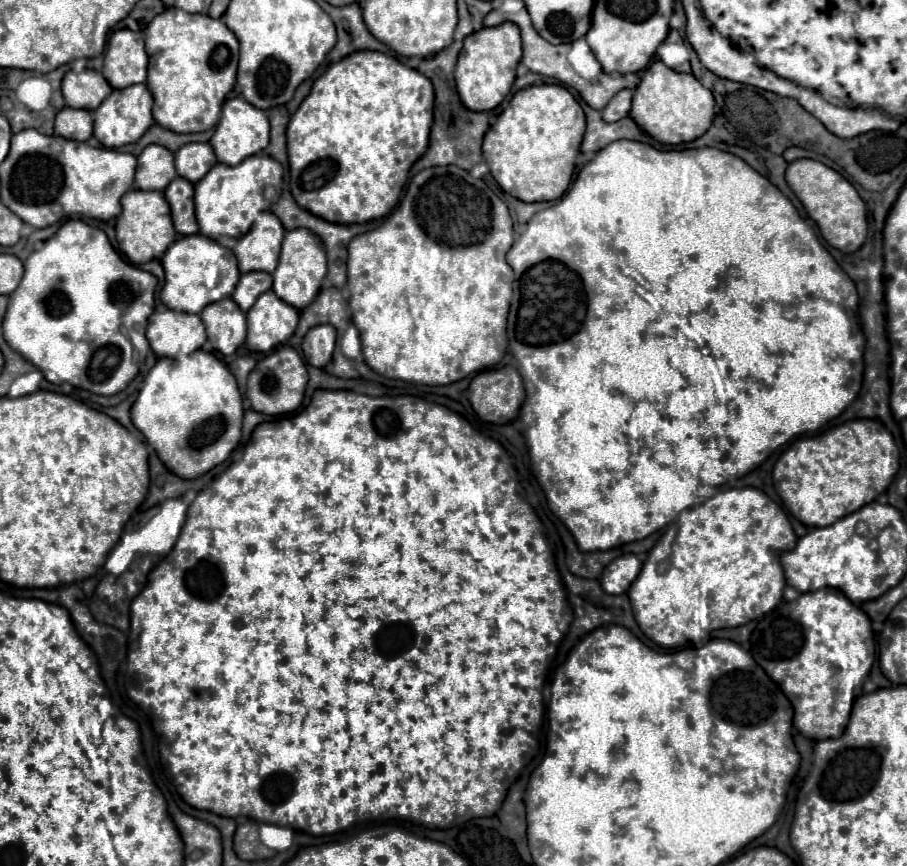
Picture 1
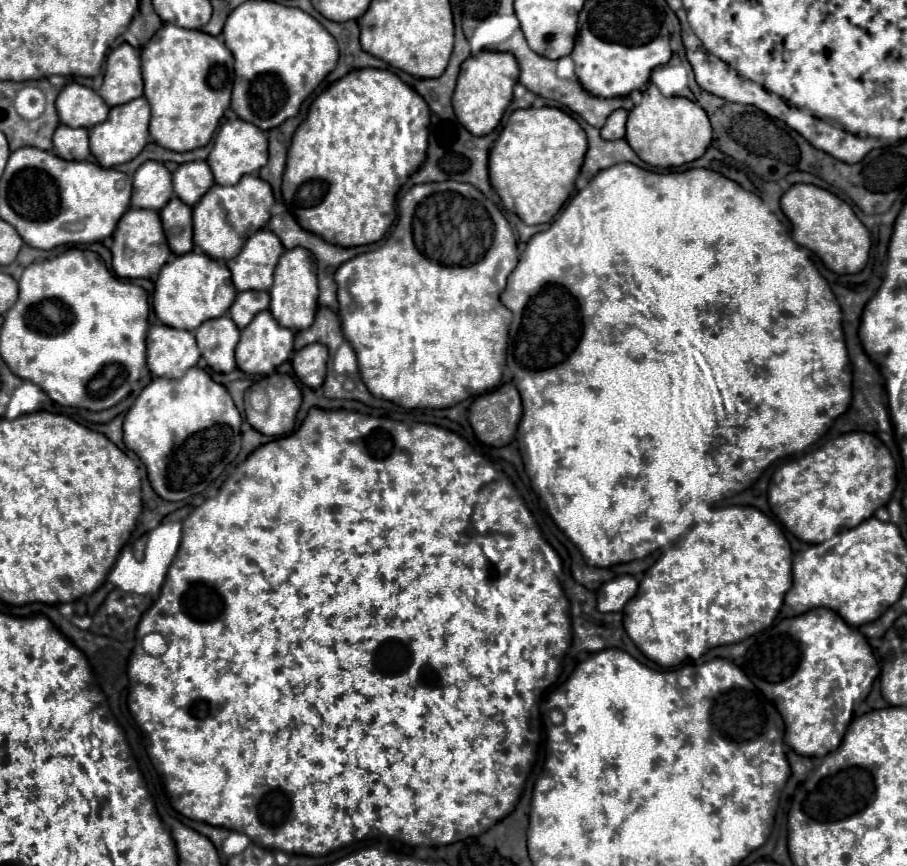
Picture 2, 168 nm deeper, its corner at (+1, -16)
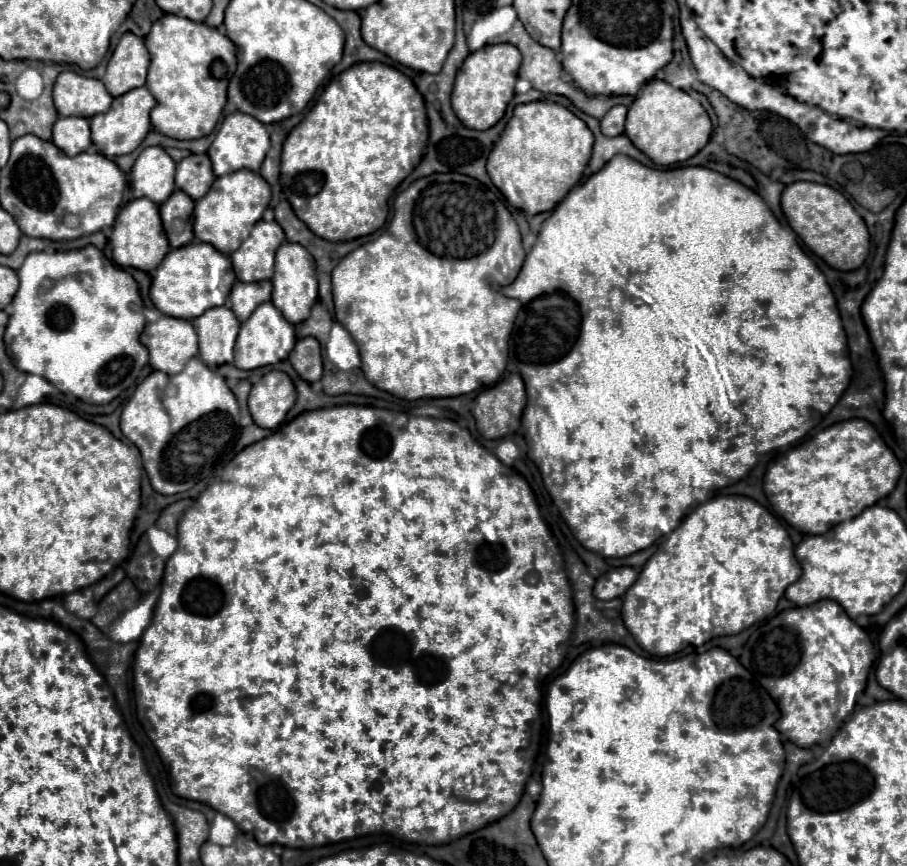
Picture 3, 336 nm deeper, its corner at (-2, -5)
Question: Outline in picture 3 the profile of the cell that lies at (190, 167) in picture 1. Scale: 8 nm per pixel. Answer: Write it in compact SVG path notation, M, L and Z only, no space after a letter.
M189 155L177 163L175 183L181 191L189 193L193 201L201 199L209 191L209 185L213 185L213 181L215 175L207 155Z

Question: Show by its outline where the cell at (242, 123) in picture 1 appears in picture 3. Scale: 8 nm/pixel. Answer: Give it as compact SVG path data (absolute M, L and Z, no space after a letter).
M231 113L223 119L215 141L211 143L207 155L213 163L213 171L217 177L233 173L237 169L249 169L249 171L259 171L265 155L269 151L269 133L265 129L265 125L261 125L261 121L257 121L255 117L249 117L245 113Z

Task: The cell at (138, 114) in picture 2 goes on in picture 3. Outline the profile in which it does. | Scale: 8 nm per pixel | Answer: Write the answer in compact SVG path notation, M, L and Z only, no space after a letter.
M137 87L121 97L113 99L113 105L107 113L101 115L93 115L89 119L91 123L91 139L95 143L95 147L107 155L107 157L115 157L115 155L127 155L131 151L135 151L141 141L145 139L145 135L151 129L151 121L149 121L149 113L155 107L155 99L153 95L147 91L147 87Z

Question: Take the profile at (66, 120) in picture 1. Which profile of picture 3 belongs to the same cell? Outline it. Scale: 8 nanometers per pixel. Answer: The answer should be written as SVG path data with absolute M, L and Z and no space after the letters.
M59 117L53 125L53 143L69 157L83 153L91 147L89 119L83 117Z

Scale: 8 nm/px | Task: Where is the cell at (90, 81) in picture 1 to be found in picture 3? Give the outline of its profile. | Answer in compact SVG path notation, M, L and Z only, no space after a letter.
M63 71L55 81L53 101L59 115L89 119L97 113L107 113L113 97L107 93L105 85L99 79Z

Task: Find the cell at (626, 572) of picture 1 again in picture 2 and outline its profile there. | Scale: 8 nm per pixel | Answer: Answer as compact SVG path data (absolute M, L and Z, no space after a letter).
M630 574L618 576L602 584L602 588L598 590L598 610L600 612L620 612L626 600L634 596L634 592L638 592L638 582Z

